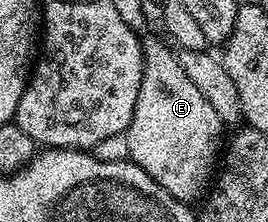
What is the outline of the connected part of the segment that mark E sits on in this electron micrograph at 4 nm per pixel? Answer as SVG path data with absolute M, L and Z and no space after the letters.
M145 35L142 43L142 86L138 86L134 118L126 133L130 142L129 157L142 166L158 186L174 194L174 198L185 202L199 201L213 183L222 152L220 135L226 132L225 125L221 124L214 106L206 102L198 86L190 82L175 51L172 53L156 36Z

